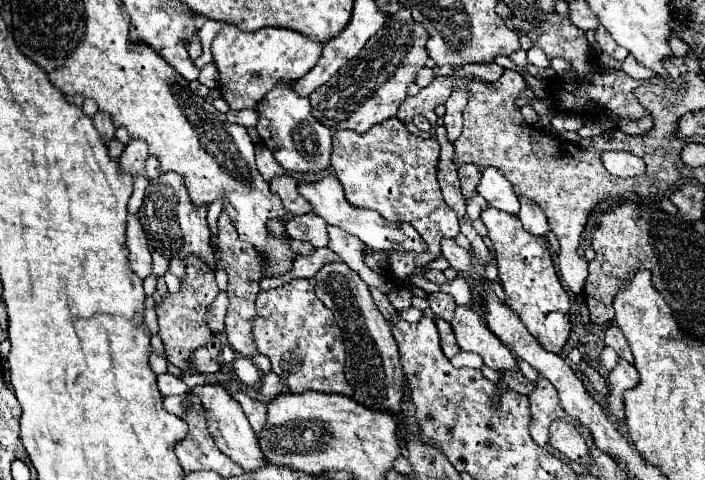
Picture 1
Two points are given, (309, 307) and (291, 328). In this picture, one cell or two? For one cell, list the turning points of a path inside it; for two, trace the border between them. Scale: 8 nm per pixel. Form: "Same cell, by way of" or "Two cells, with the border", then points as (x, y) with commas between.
Same cell, by way of (295, 313)

